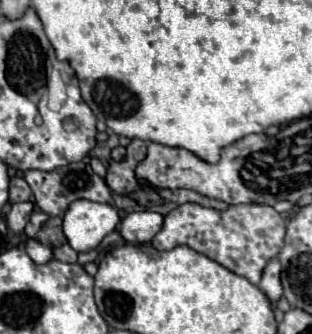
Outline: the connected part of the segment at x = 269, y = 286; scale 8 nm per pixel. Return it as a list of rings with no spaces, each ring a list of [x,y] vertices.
[[[273,257],[267,267],[263,269],[263,277],[261,277],[261,283],[259,287],[267,293],[269,301],[273,303],[273,307],[277,305],[277,299],[283,295],[281,291],[281,281],[279,281],[279,273],[281,273],[281,265],[279,265],[279,259]]]

